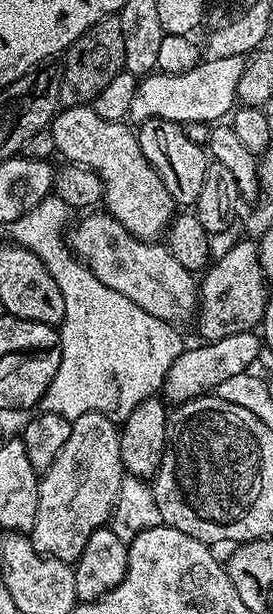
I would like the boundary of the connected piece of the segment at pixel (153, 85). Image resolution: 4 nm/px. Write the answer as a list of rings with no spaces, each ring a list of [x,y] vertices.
[[[231,56],[217,60],[205,59],[186,74],[149,74],[139,81],[134,90],[134,102],[130,102],[127,119],[172,120],[176,124],[190,122],[220,122],[233,111],[237,103],[238,78],[246,63],[244,56]]]

